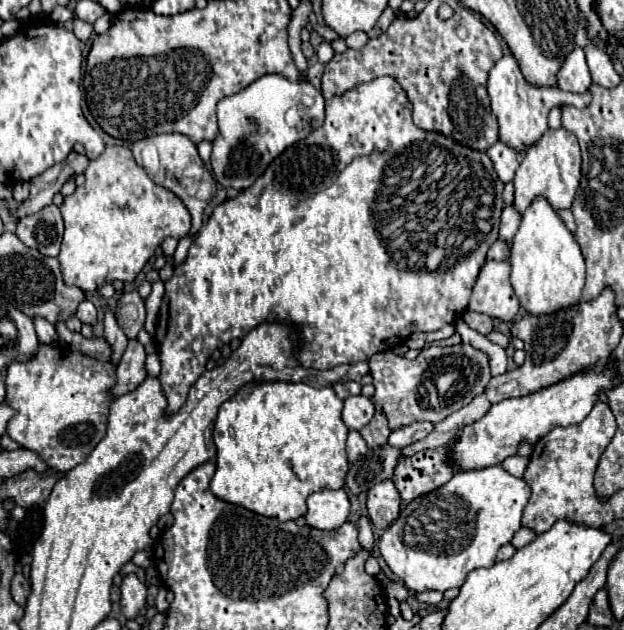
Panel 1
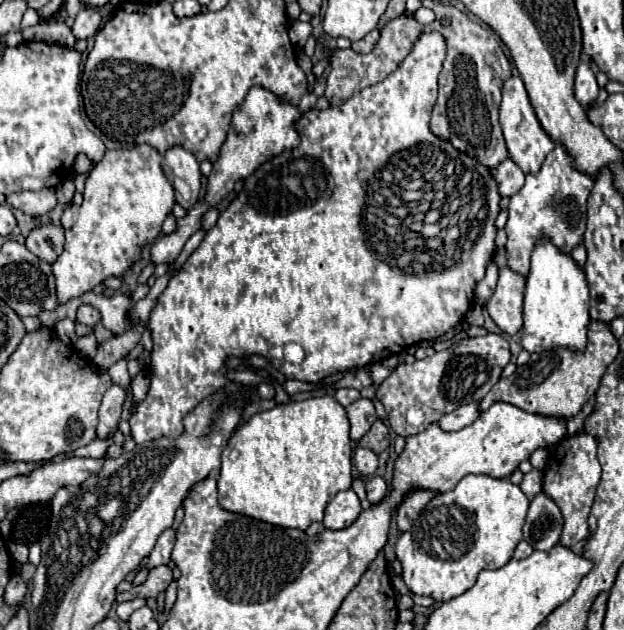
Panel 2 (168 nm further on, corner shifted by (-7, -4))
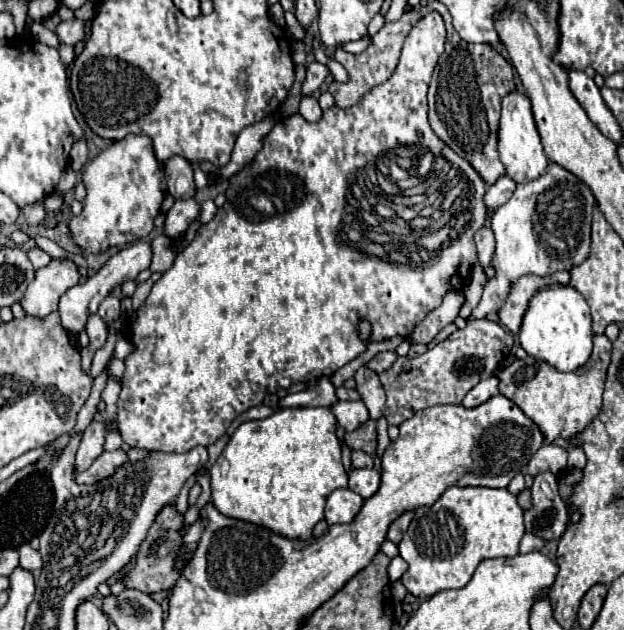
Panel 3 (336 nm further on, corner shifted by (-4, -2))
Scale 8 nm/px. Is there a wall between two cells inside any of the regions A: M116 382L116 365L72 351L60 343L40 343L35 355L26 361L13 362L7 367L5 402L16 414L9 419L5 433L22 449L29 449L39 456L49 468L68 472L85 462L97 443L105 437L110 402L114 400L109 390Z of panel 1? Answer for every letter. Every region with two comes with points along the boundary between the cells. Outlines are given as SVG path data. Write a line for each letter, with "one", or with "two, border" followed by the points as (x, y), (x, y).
A: one

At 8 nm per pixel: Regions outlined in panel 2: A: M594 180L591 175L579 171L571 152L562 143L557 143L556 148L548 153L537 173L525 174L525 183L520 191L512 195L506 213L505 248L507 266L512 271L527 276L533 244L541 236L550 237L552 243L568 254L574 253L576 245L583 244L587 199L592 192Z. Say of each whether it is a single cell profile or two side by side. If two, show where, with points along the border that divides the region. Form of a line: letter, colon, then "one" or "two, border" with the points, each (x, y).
A: one

